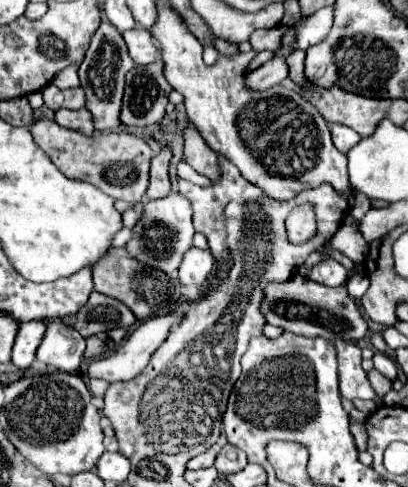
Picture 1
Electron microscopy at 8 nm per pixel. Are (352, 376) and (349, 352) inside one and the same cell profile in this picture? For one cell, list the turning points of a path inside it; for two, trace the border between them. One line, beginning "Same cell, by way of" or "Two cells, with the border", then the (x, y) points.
Same cell, by way of (349, 364)

